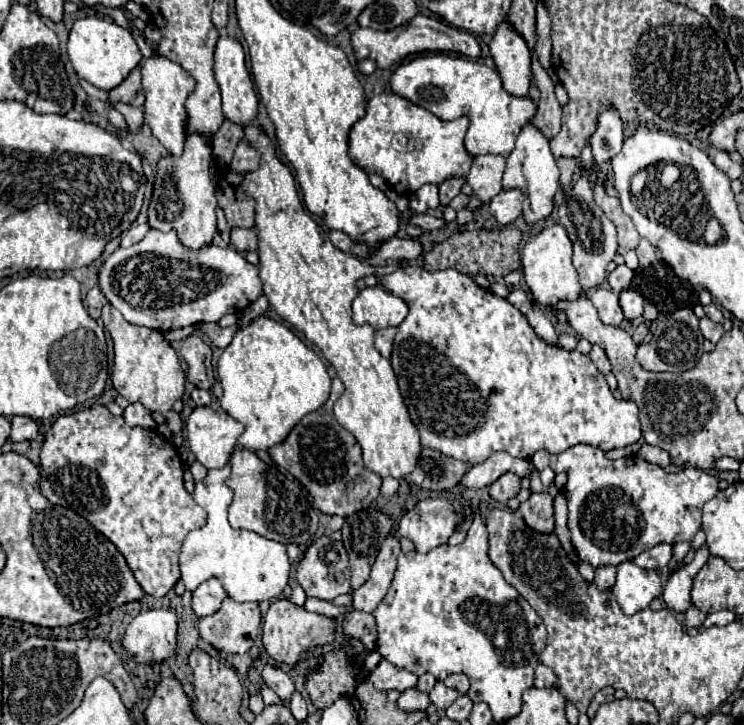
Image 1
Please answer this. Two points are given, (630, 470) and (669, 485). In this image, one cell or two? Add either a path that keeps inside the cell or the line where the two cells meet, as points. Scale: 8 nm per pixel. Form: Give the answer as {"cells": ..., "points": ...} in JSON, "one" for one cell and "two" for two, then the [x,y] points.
{"cells":"one","points":[[644,477]]}

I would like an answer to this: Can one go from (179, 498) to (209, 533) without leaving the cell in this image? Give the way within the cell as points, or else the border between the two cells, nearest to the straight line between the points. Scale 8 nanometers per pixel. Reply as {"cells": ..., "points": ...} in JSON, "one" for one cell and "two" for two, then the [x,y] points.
{"cells":"two","points":[[181,579],[179,555],[182,542],[191,531],[202,528],[207,518],[207,512],[194,500],[193,494]]}

